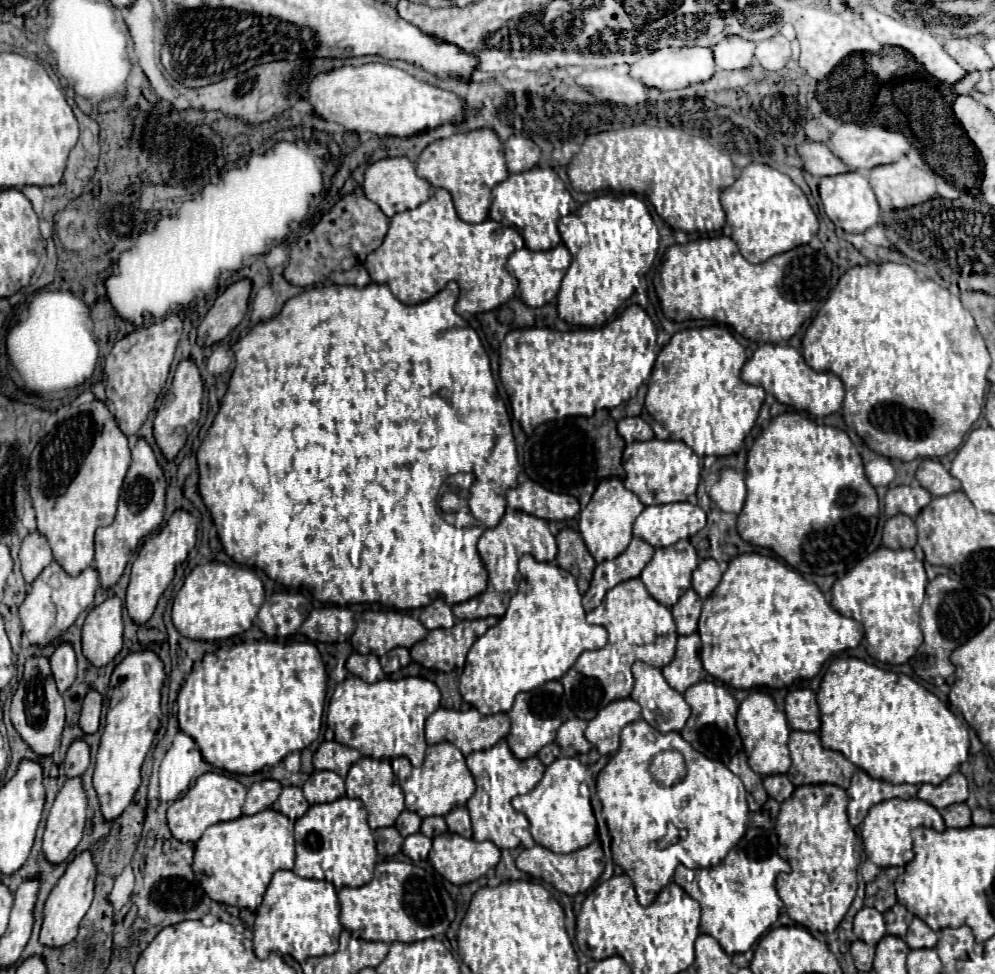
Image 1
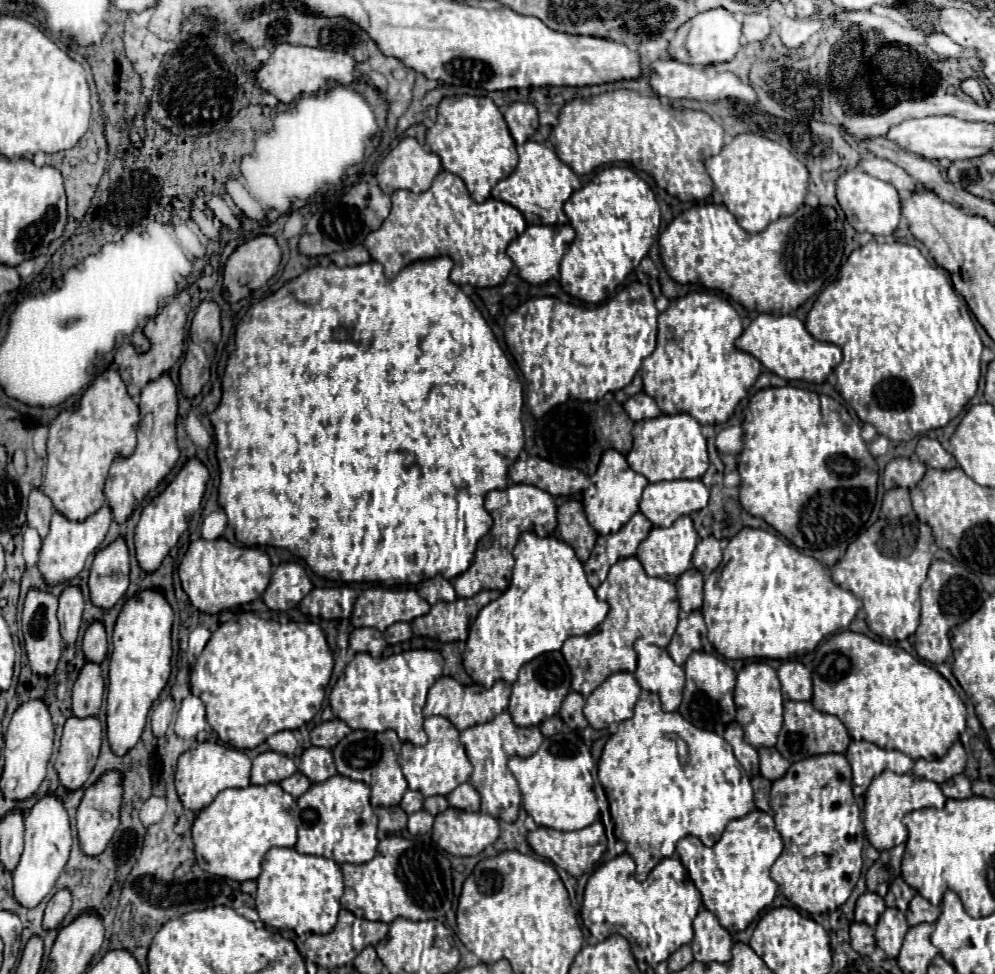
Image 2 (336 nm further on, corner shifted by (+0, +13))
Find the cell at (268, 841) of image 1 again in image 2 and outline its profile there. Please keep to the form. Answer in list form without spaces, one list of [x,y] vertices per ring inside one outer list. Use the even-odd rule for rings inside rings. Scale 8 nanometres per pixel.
[[[278,784],[226,788],[194,820],[194,852],[202,858],[204,870],[230,880],[246,882],[260,876],[260,862],[272,846],[294,846],[296,824],[292,818],[294,798]]]

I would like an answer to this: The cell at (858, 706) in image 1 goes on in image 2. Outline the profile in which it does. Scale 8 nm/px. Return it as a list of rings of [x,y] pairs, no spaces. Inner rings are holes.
[[[844,630],[820,644],[812,682],[816,710],[838,716],[854,740],[900,750],[914,760],[942,758],[966,728],[966,706],[936,668],[866,634]]]

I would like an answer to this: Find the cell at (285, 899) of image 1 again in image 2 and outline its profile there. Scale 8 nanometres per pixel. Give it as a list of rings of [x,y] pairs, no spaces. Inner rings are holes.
[[[270,848],[262,860],[262,874],[256,880],[257,892],[255,908],[260,914],[260,920],[268,928],[290,928],[296,934],[328,934],[334,930],[338,912],[340,912],[340,898],[344,893],[344,882],[340,866],[322,856],[300,854],[294,848]]]

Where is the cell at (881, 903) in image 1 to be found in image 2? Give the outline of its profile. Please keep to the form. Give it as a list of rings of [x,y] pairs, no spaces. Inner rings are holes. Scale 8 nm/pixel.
[[[904,844],[894,846],[892,850],[884,850],[874,866],[866,872],[868,892],[876,892],[878,884],[890,884],[900,876],[900,862],[904,854]]]

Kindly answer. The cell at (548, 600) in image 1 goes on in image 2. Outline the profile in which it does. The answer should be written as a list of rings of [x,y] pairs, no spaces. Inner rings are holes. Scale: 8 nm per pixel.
[[[522,532],[514,558],[516,566],[508,590],[480,610],[466,640],[464,668],[476,684],[486,688],[496,680],[512,684],[526,662],[544,652],[560,650],[570,636],[590,634],[608,614],[608,604],[596,598],[582,562],[564,540]]]

